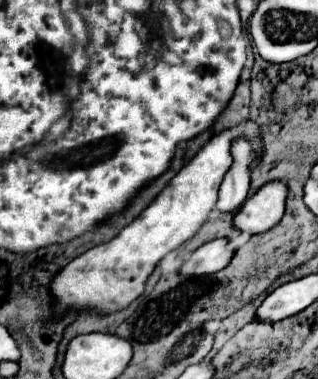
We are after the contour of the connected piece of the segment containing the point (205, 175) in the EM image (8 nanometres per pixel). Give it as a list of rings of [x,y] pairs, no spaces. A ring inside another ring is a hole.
[[[246,119],[234,127],[228,127],[214,135],[196,155],[184,165],[174,179],[160,191],[160,195],[130,223],[126,225],[112,241],[98,245],[84,255],[72,259],[52,281],[52,293],[56,297],[58,315],[66,307],[98,307],[104,313],[112,313],[130,305],[142,291],[148,275],[154,271],[156,263],[194,237],[194,233],[202,227],[208,213],[214,209],[218,201],[220,183],[230,171],[230,143],[238,137],[246,135],[246,139],[254,139],[254,147],[258,147],[258,161],[262,161],[264,141],[260,127]]]

